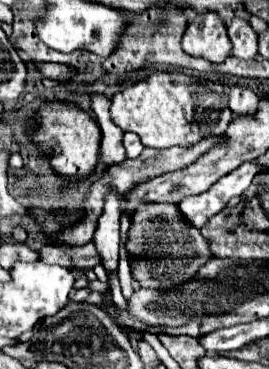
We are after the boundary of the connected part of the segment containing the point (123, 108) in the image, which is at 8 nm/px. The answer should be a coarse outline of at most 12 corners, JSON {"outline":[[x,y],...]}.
{"outline":[[157,73],[111,99],[111,121],[145,147],[221,137],[219,83]]}

